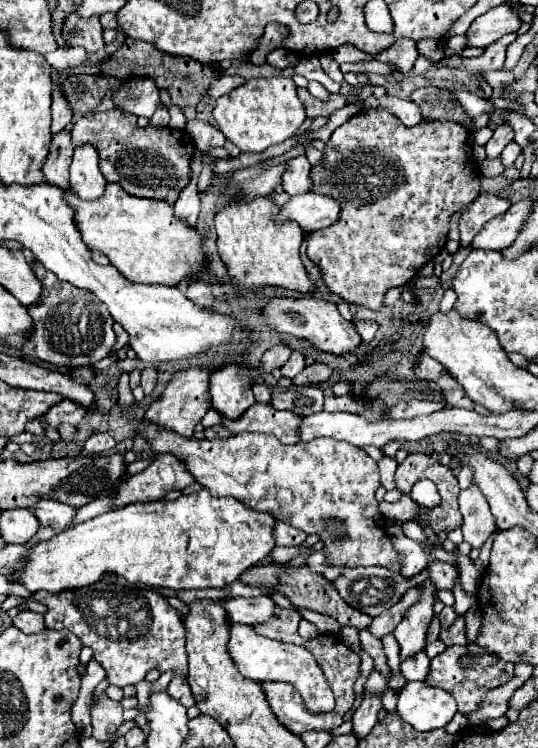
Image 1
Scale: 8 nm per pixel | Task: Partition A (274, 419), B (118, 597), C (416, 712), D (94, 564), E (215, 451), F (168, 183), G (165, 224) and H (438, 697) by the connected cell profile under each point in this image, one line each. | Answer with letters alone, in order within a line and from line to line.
A
B
C H
D
E
F
G

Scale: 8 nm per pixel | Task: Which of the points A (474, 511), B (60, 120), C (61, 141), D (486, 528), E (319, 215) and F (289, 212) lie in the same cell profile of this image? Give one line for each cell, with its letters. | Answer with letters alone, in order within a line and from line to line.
A D
B
C
E F

